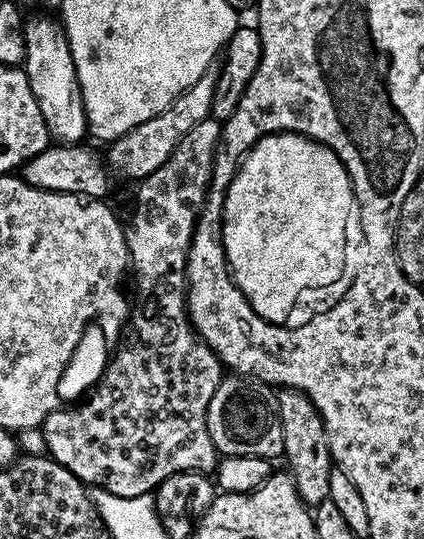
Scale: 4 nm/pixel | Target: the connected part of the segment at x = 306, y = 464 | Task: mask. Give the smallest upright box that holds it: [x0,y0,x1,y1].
[277,389,334,507]

